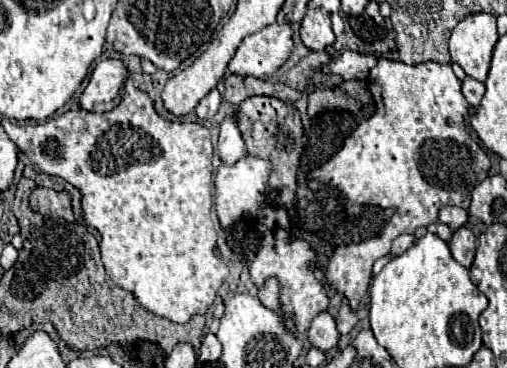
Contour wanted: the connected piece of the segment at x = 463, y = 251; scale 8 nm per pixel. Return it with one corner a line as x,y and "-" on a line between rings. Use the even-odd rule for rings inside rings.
466,226
458,228
450,240
450,252
458,264
470,268
476,254
476,236

